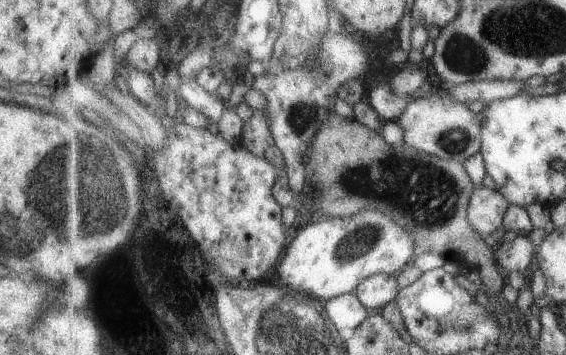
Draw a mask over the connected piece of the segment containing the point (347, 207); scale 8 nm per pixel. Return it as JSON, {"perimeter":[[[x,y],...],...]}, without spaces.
{"perimeter":[[[332,110],[329,119],[310,142],[305,165],[306,175],[314,192],[314,217],[350,218],[366,208],[378,208],[394,222],[398,220],[402,228],[408,228],[408,232],[411,232],[416,240],[416,256],[421,252],[430,251],[442,255],[446,260],[458,261],[465,271],[478,269],[480,279],[486,286],[485,302],[491,310],[499,308],[498,299],[494,294],[498,290],[501,292],[504,287],[503,268],[495,258],[496,249],[489,247],[485,238],[470,224],[469,204],[478,185],[472,180],[463,163],[431,155],[411,147],[406,142],[389,145],[380,131],[372,130],[355,119],[337,117],[336,112]]]}

